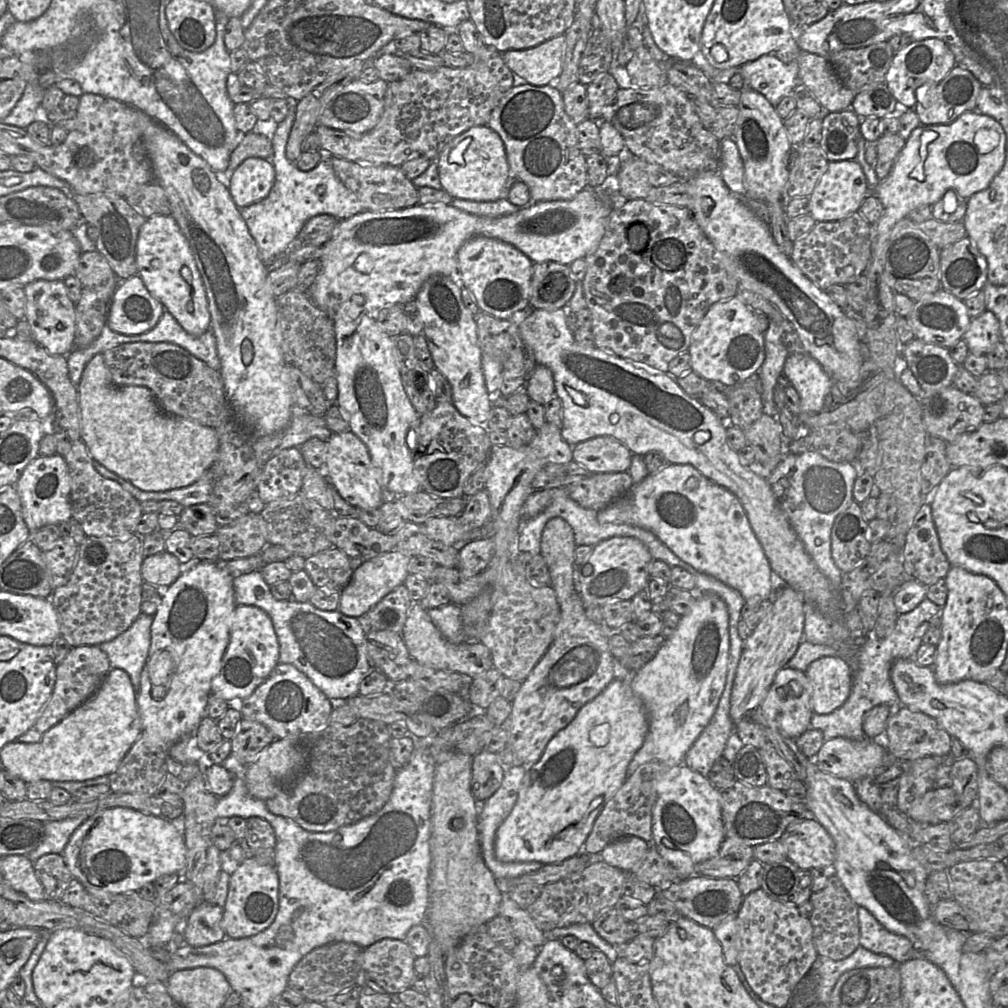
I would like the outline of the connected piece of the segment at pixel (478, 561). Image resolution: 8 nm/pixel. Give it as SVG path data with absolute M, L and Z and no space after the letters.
M491 537L473 540L459 550L457 568L465 577L473 577L482 572L494 554Z

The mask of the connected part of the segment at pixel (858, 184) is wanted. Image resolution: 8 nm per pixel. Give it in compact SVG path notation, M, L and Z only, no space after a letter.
M856 159L831 161L809 196L809 214L816 222L843 220L859 211L869 193L865 174Z

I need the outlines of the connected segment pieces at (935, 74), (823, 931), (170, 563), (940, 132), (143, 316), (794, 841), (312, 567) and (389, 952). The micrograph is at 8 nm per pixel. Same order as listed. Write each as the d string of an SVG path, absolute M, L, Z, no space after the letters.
M927 38L912 41L895 53L886 73L885 83L897 102L904 107L914 109L916 89L925 83L939 83L954 66L956 66L955 56L942 40Z
M832 874L822 890L812 892L810 901L813 910L809 920L818 955L833 960L842 960L851 955L860 945L858 905L852 900L839 877Z
M167 551L145 557L141 575L144 582L152 584L164 595L165 589L173 584L181 575L181 563Z
M976 110L963 113L951 124L919 125L906 140L888 176L880 180L874 189L874 194L883 205L883 213L877 222L870 224L871 254L889 238L895 224L911 211L934 205L949 190L963 199L985 190L1002 169L1005 157L1006 137L1002 126L994 118Z
M139 275L119 283L108 309L107 325L114 332L124 335L138 335L151 330L164 313L163 305L149 293Z
M803 818L791 823L779 840L786 848L787 859L800 869L832 868L834 840L815 818Z
M332 547L305 560L304 570L317 588L341 592L351 580L350 558Z
M383 939L363 949L361 964L356 979L356 986L371 987L376 992L385 992L389 995L398 994L411 988L417 977L414 969L416 956L404 940Z

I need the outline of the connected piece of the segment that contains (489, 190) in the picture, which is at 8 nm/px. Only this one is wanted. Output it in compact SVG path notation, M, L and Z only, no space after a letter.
M488 125L473 126L445 144L436 159L440 183L453 198L477 202L496 201L506 196L511 174L505 145Z

